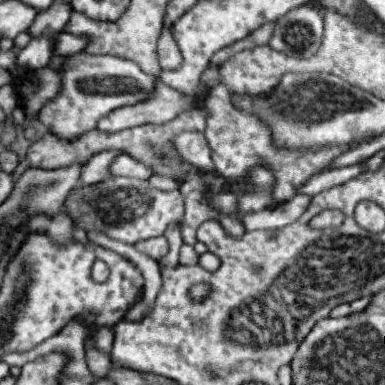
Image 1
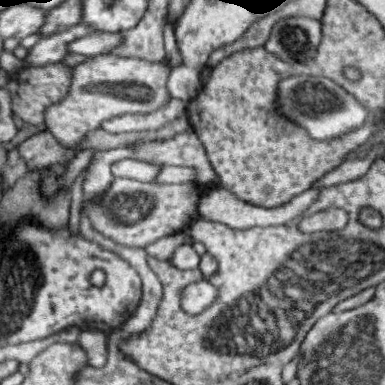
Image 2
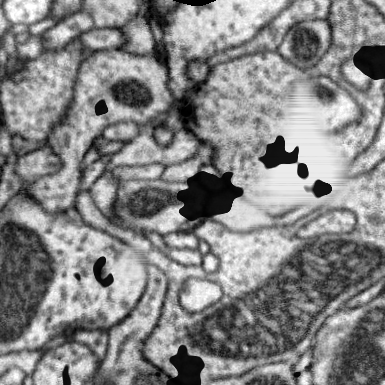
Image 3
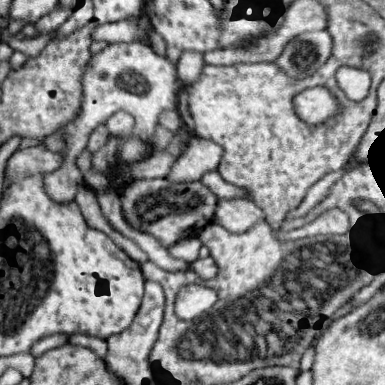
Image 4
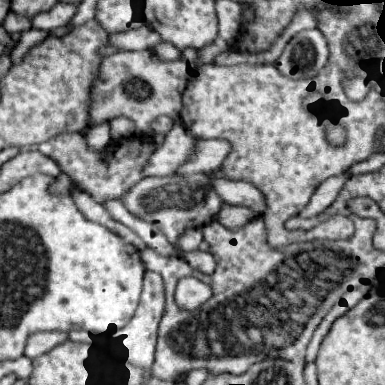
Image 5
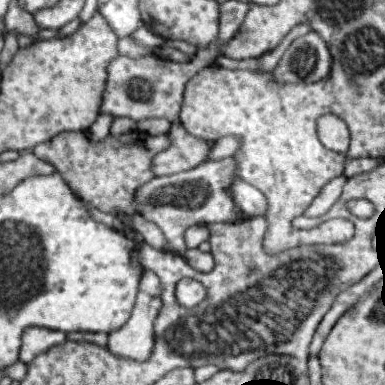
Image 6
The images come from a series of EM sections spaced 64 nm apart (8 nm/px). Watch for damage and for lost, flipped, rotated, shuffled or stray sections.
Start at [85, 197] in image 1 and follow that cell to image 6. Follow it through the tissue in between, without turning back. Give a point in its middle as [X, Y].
[200, 197]

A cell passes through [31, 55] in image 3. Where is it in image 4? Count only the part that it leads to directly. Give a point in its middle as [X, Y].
[32, 47]

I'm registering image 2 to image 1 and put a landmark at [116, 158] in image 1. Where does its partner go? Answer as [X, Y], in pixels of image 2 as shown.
[114, 158]

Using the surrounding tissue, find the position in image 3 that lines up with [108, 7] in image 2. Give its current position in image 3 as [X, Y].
[99, 1]

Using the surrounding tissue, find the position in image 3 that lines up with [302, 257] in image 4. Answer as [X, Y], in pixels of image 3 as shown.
[305, 258]

